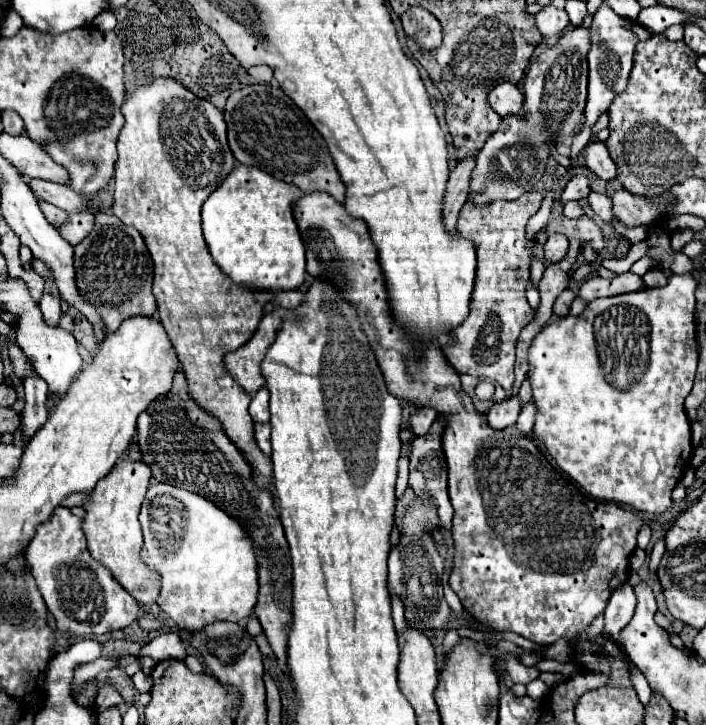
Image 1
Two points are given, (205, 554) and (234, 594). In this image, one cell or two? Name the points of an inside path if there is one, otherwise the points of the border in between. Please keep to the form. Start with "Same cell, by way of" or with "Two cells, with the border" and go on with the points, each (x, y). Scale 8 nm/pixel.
Same cell, by way of (214, 578)

